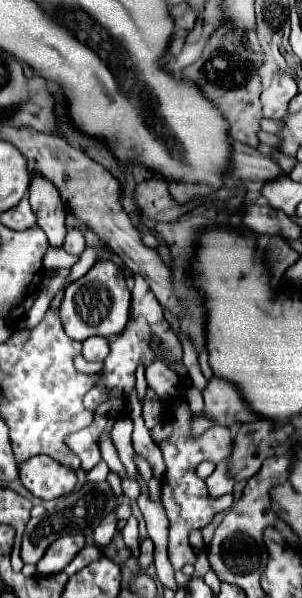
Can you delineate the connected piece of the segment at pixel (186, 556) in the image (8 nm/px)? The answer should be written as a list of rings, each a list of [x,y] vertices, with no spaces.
[[[185,397],[171,399],[165,407],[165,419],[171,425],[171,435],[161,443],[163,459],[167,465],[165,479],[163,479],[163,507],[169,517],[169,559],[173,569],[181,569],[187,563],[195,563],[195,553],[193,547],[189,545],[189,531],[193,529],[203,529],[205,525],[211,523],[211,519],[219,511],[227,511],[233,503],[233,495],[225,497],[211,497],[207,493],[207,485],[201,477],[197,477],[195,469],[201,461],[221,461],[225,455],[231,453],[233,441],[231,441],[231,431],[227,427],[211,427],[207,433],[193,435],[193,413],[189,409],[189,403]]]

